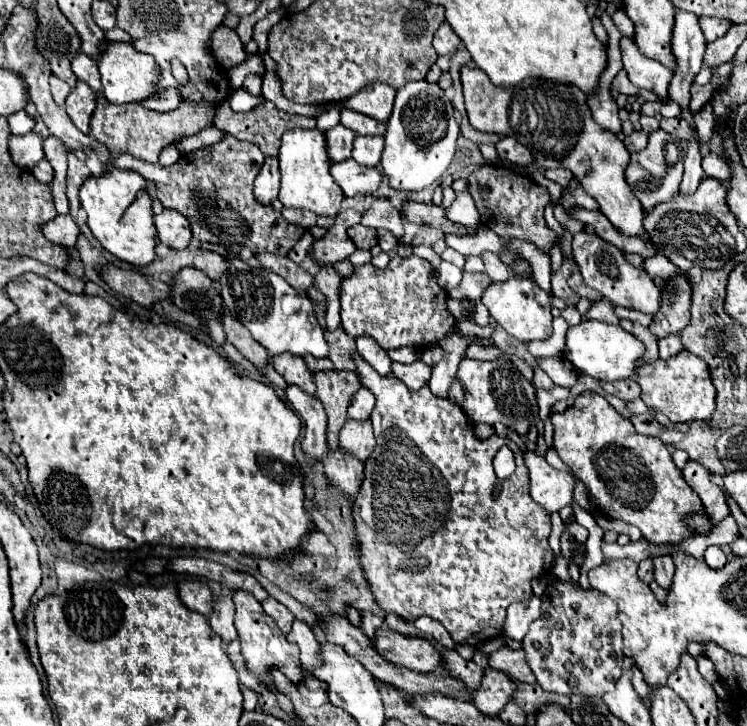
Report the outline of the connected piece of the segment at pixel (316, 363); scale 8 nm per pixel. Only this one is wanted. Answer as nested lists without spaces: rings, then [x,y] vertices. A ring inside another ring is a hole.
[[[305,356],[303,360],[305,360],[307,368],[309,368],[313,374],[315,374],[315,372],[319,372],[319,370],[331,370],[331,368],[333,368],[333,362],[331,362],[329,358],[315,358],[315,356]]]

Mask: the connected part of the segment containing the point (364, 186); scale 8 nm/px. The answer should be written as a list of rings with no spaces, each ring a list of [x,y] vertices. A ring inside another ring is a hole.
[[[353,158],[331,164],[331,176],[345,196],[373,194],[381,182],[381,174],[377,168],[365,168]]]

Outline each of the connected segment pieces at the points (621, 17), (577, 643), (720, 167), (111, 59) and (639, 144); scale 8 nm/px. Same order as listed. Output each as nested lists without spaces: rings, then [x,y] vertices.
[[[617,10],[617,12],[613,14],[613,22],[615,22],[615,26],[619,28],[619,32],[621,32],[623,36],[633,36],[633,22],[625,16],[623,10]]]
[[[553,582],[547,586],[541,604],[541,618],[529,626],[529,634],[523,640],[523,650],[527,662],[537,676],[537,684],[545,692],[559,694],[583,694],[583,696],[603,696],[615,688],[617,678],[621,676],[623,662],[623,644],[621,644],[621,622],[617,620],[617,606],[611,598],[597,590],[583,590],[579,584]]]
[[[707,154],[703,158],[703,170],[709,178],[721,180],[727,188],[729,188],[729,180],[731,180],[731,168],[727,168],[727,162],[723,162],[717,154]]]
[[[109,42],[107,50],[101,54],[97,66],[101,72],[103,96],[113,104],[139,104],[139,102],[145,102],[149,96],[155,96],[159,92],[157,66],[155,66],[153,56],[141,54],[129,44]]]
[[[635,130],[631,136],[627,136],[625,140],[623,140],[623,144],[625,144],[625,148],[631,152],[631,154],[635,154],[635,152],[641,152],[645,146],[647,146],[647,134],[643,132],[643,130]]]

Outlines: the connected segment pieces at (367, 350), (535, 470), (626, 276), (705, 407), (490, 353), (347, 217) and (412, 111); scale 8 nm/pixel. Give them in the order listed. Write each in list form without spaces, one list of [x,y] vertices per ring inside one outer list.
[[[361,336],[357,338],[357,352],[363,360],[367,360],[373,370],[377,370],[381,376],[391,374],[391,358],[387,356],[387,352],[369,336]]]
[[[531,450],[523,452],[529,470],[529,494],[547,512],[559,512],[573,498],[573,478],[567,472],[551,468],[545,458]]]
[[[583,230],[573,236],[573,258],[583,274],[583,280],[589,288],[597,290],[607,298],[613,306],[623,306],[631,310],[639,310],[643,314],[655,314],[661,306],[661,292],[655,282],[647,276],[645,270],[631,266],[619,248],[603,242],[595,232]]]
[[[683,350],[669,360],[655,360],[651,364],[643,364],[637,372],[637,382],[641,386],[641,400],[661,414],[665,414],[671,422],[693,422],[707,420],[715,412],[715,386],[709,376],[709,366]]]
[[[473,346],[473,348],[467,348],[463,358],[477,358],[477,360],[493,360],[497,358],[497,352],[495,348],[487,350],[487,348],[481,348],[481,346]]]
[[[343,210],[337,214],[333,228],[313,244],[313,254],[321,264],[333,264],[345,260],[357,248],[347,236],[347,228],[361,222],[361,214],[355,210]]]
[[[425,80],[405,84],[397,90],[395,106],[386,127],[380,164],[389,184],[397,190],[423,190],[437,182],[451,164],[455,140],[459,136],[459,124],[455,124],[453,106],[445,98],[445,92],[437,84]]]

